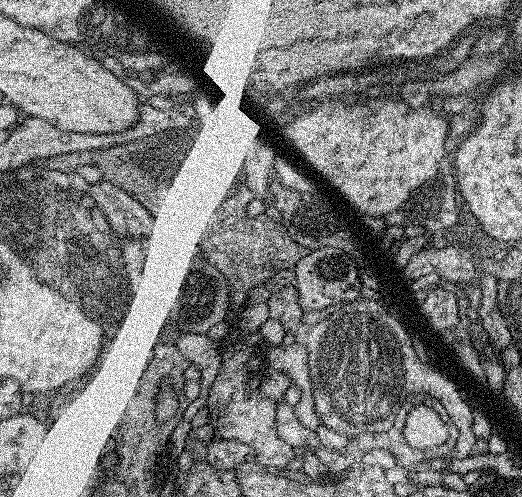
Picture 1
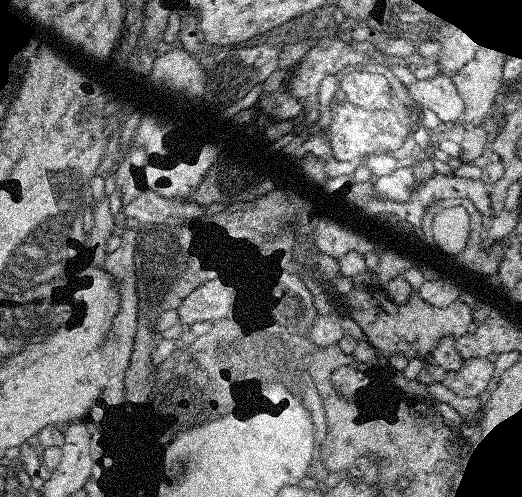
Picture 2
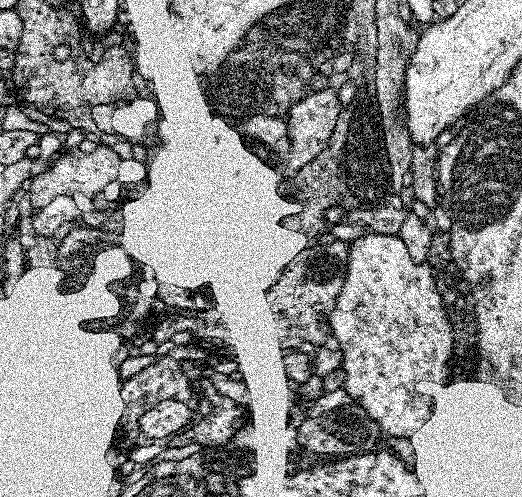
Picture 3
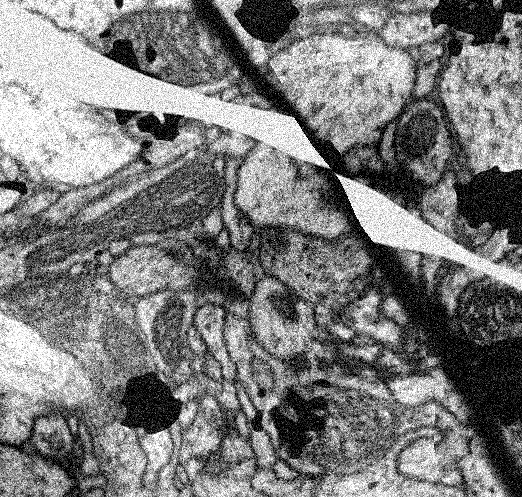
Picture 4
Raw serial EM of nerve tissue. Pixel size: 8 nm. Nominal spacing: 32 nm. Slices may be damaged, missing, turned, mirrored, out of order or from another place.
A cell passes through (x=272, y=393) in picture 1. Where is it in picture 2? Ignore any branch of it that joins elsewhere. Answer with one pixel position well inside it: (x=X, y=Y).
(x=399, y=290)

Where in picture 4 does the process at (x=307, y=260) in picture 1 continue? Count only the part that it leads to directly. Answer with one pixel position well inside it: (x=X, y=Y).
(x=278, y=321)

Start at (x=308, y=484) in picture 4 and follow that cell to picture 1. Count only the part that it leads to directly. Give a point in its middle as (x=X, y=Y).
(x=290, y=428)

